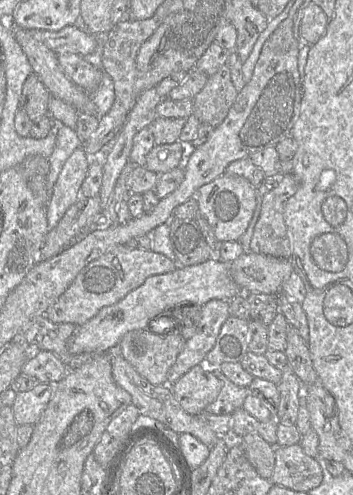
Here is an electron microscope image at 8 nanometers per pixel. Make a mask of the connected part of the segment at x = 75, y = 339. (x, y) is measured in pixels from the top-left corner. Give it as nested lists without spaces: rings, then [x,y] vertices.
[[[214,256],[201,264],[177,267],[173,272],[148,277],[141,286],[129,292],[123,299],[102,308],[89,321],[76,326],[67,341],[69,353],[105,354],[118,345],[128,332],[148,329],[151,319],[164,311],[172,311],[183,305],[202,306],[213,299],[230,301],[243,293],[230,276],[230,263]]]

